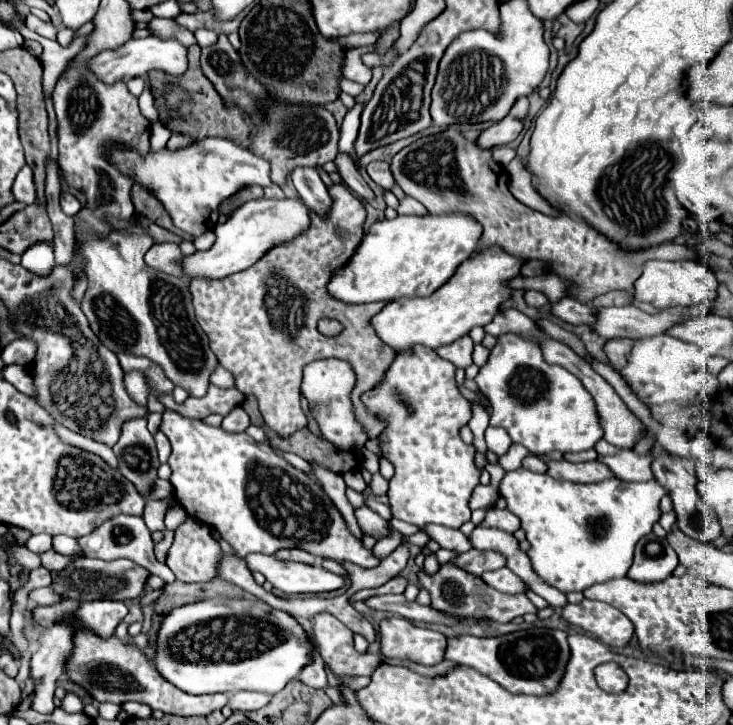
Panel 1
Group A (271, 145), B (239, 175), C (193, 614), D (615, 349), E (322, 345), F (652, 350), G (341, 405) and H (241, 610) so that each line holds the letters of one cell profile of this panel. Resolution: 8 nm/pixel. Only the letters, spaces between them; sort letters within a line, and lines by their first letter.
A
B
C H
D
E
F
G

